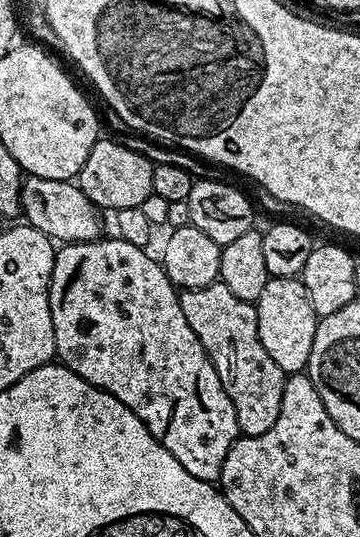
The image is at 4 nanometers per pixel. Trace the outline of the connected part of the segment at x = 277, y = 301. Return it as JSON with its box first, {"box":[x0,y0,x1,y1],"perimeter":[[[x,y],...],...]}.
{"box":[255,277,319,375],"perimeter":[[[270,277],[267,287],[263,287],[263,295],[259,295],[255,304],[259,339],[263,347],[267,347],[267,355],[279,363],[286,375],[302,372],[311,359],[311,343],[315,343],[319,320],[311,307],[307,287],[297,277]]]}

